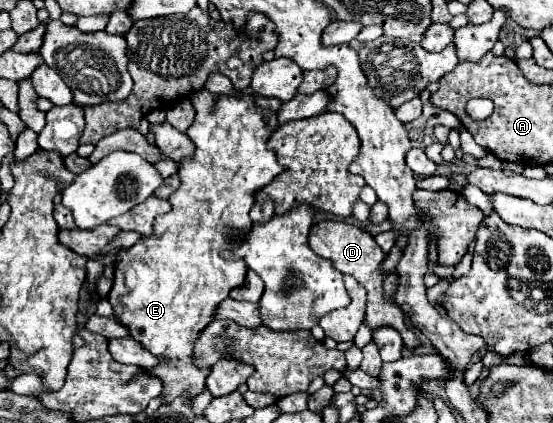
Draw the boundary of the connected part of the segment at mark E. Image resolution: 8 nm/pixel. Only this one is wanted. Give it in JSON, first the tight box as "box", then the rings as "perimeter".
{"box":[108,90,282,404],"perimeter":[[[198,90],[192,98],[192,104],[196,108],[196,120],[186,134],[194,142],[196,152],[178,168],[180,188],[168,198],[172,212],[156,218],[152,234],[142,236],[140,244],[136,242],[136,246],[132,246],[130,250],[116,254],[114,286],[108,294],[114,316],[122,326],[128,328],[130,338],[136,338],[136,342],[140,342],[144,350],[160,358],[160,362],[146,372],[162,380],[162,404],[172,402],[184,392],[188,394],[188,398],[204,392],[204,378],[208,376],[210,368],[198,368],[194,364],[194,344],[200,332],[214,320],[218,304],[228,298],[230,290],[240,288],[246,276],[244,260],[224,260],[220,258],[220,250],[230,246],[230,242],[236,244],[236,238],[250,230],[252,220],[248,212],[254,204],[254,192],[272,182],[282,172],[282,166],[276,160],[276,152],[266,144],[270,134],[274,132],[276,120],[270,120],[270,124],[266,126],[264,116],[270,110],[258,108],[252,96],[218,96],[218,100],[212,100],[212,94],[208,90]]]}

